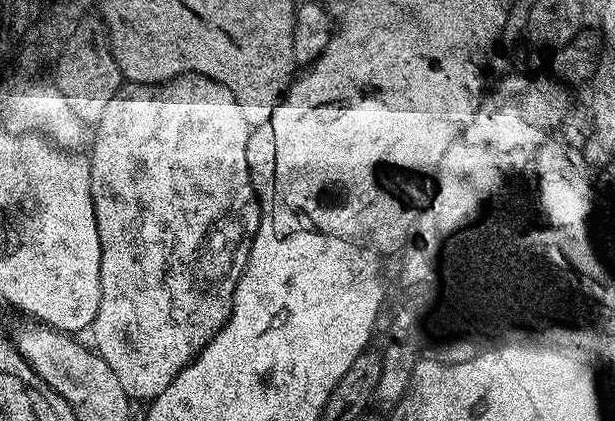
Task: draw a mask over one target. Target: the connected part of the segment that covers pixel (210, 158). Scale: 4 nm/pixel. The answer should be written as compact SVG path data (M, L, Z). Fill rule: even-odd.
M196 76L180 77L173 81L167 81L166 84L135 86L128 90L131 91L127 94L126 92L120 93L109 102L104 117L95 126L91 140L91 147L93 146L93 148L89 167L91 170L91 193L95 199L98 238L102 246L102 294L95 320L91 323L89 329L89 335L95 339L93 341L95 351L99 353L101 358L105 358L105 362L109 362L109 370L113 370L113 374L117 374L117 378L121 382L121 390L125 390L125 394L130 396L132 401L150 402L157 398L157 394L161 394L161 390L165 390L165 386L169 386L169 382L173 382L175 375L182 368L186 368L199 349L226 324L223 320L223 310L221 310L219 302L209 300L205 296L199 296L199 298L193 296L191 298L191 294L187 294L189 298L181 298L181 300L165 300L165 294L161 294L161 290L159 290L159 282L165 280L167 272L171 270L171 266L165 268L163 262L169 260L169 264L171 264L173 260L195 258L197 252L201 252L203 248L209 250L215 244L221 250L225 242L231 244L229 236L239 234L239 226L233 224L235 220L231 218L231 208L233 208L233 204L249 204L249 194L251 194L249 186L253 181L248 166L247 152L251 127L243 118L241 108L234 98L234 94L221 83L211 79Z

